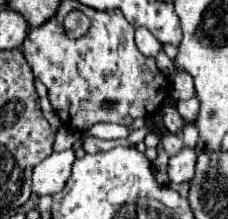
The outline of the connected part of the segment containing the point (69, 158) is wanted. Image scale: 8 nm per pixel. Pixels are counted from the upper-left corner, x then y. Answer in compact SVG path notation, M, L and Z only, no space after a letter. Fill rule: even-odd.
M73 150L53 152L41 164L33 168L33 192L39 196L53 196L61 192L71 176L71 164L75 160Z

